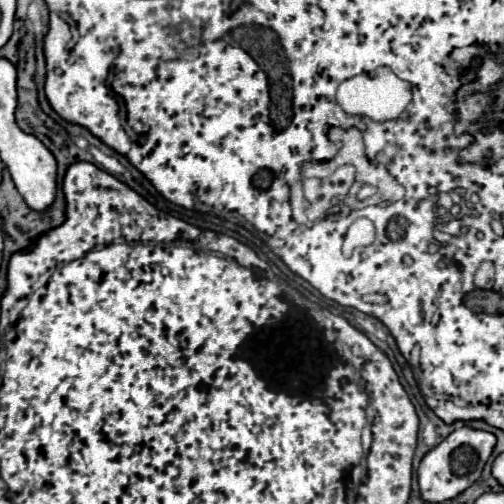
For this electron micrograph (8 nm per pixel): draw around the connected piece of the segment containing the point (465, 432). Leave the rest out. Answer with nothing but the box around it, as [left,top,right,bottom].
[418,428,496,502]

